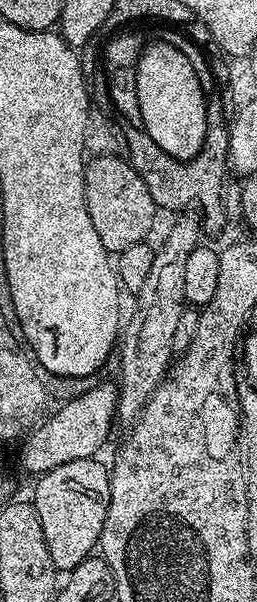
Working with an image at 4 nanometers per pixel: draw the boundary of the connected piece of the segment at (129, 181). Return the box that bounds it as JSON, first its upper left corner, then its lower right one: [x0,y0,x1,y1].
[88,159,151,253]

